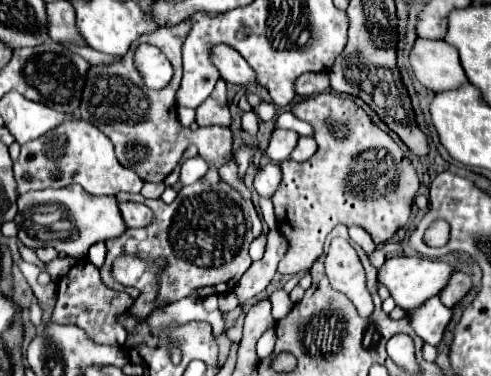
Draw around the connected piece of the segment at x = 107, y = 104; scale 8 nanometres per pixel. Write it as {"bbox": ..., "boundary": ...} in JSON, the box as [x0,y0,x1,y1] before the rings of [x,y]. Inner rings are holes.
{"bbox":[80,20,232,182],"boundary":[[[184,20],[176,26],[164,26],[160,28],[158,32],[152,32],[152,36],[142,36],[138,38],[130,52],[124,56],[124,58],[118,58],[116,64],[110,64],[110,66],[92,66],[90,72],[88,72],[88,78],[86,78],[86,88],[82,92],[82,104],[80,104],[80,118],[86,120],[86,122],[92,122],[100,132],[104,132],[112,144],[114,144],[114,152],[116,152],[116,158],[118,162],[124,166],[124,168],[134,168],[136,174],[144,180],[144,182],[164,182],[164,178],[178,166],[184,150],[190,146],[190,144],[196,144],[198,148],[198,156],[202,156],[210,168],[220,168],[228,162],[230,154],[232,154],[232,132],[230,128],[224,128],[224,126],[208,126],[199,127],[196,130],[190,128],[184,128],[176,116],[176,90],[180,86],[180,76],[182,76],[182,44],[184,44],[184,38],[188,36],[192,28],[192,20]],[[146,42],[146,44],[152,44],[156,48],[160,48],[164,52],[164,56],[172,62],[174,66],[174,78],[170,80],[168,86],[164,86],[162,90],[150,90],[142,76],[138,74],[136,66],[134,66],[134,52],[136,48]]]}

